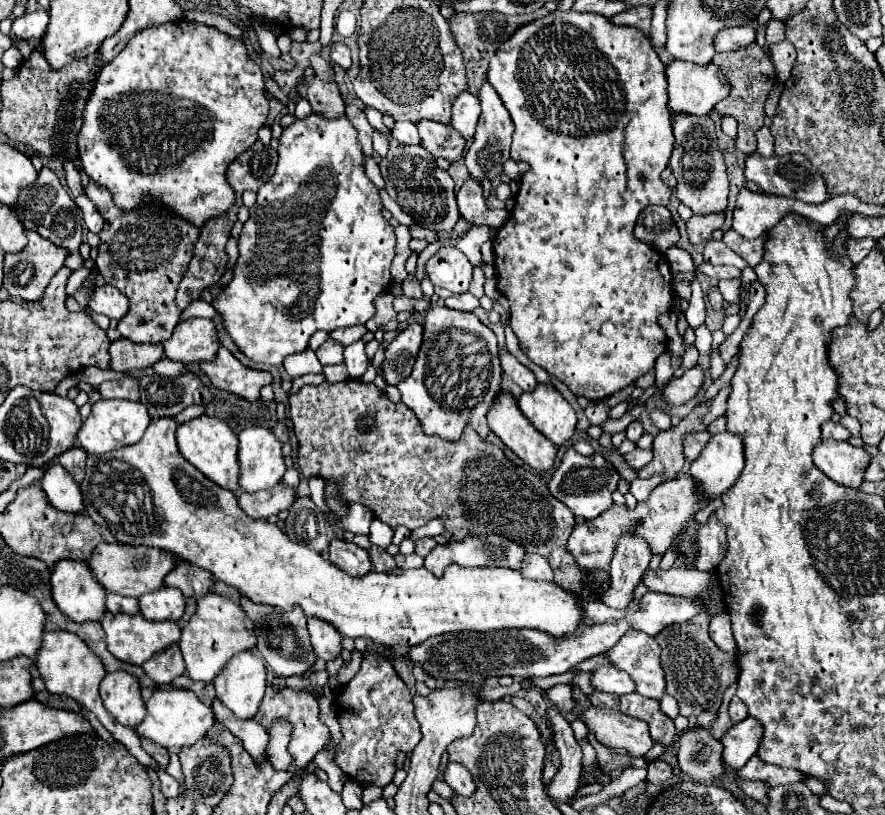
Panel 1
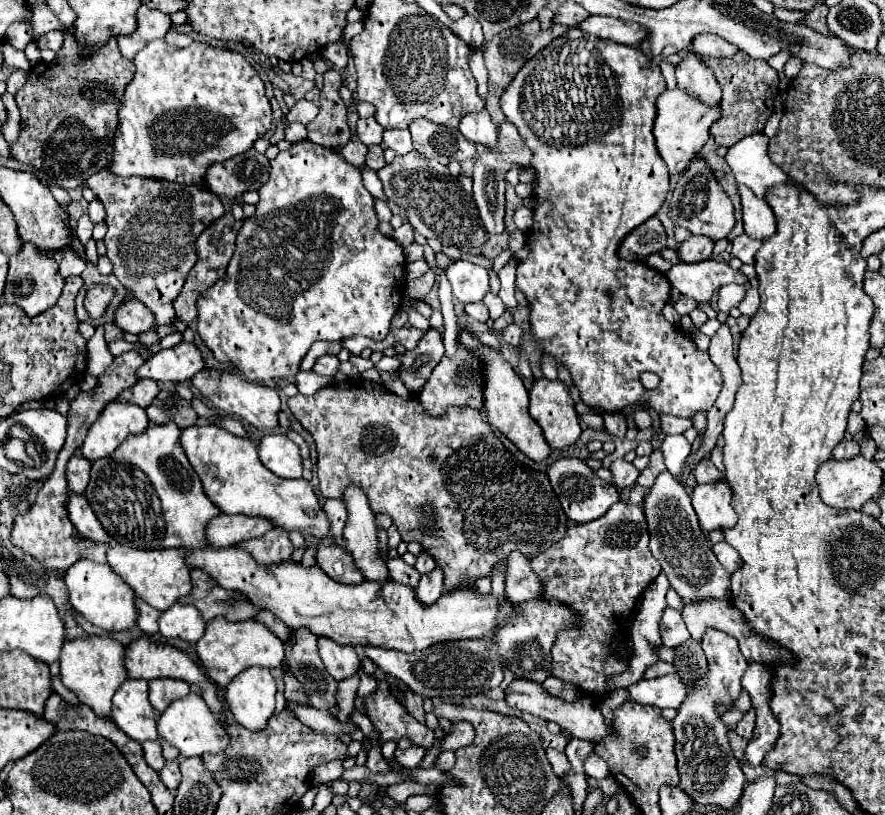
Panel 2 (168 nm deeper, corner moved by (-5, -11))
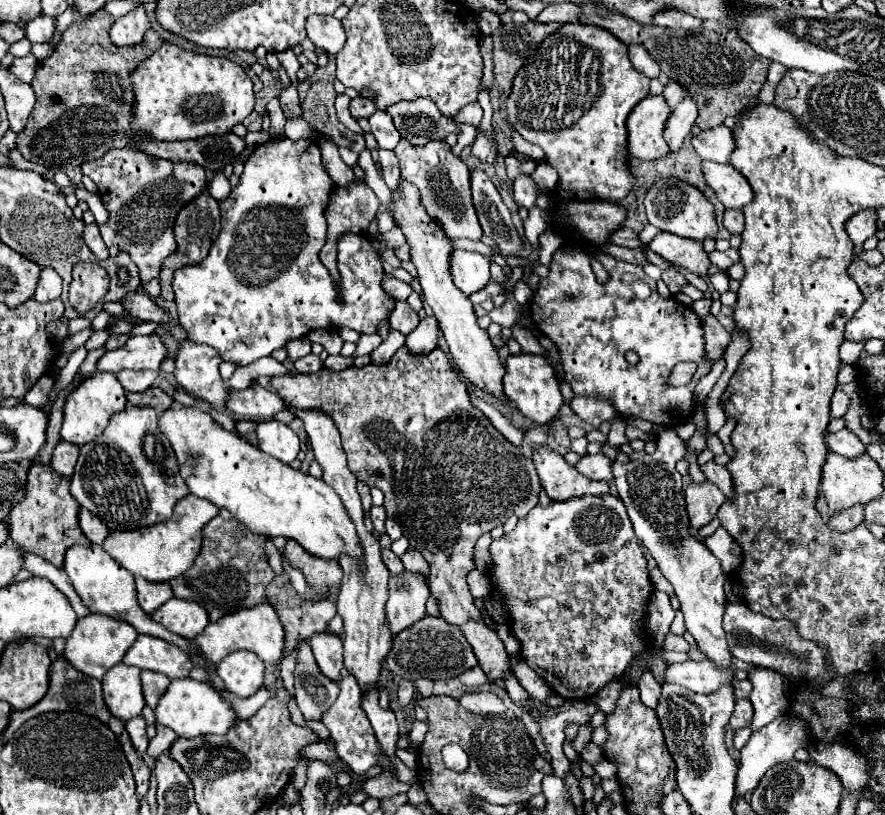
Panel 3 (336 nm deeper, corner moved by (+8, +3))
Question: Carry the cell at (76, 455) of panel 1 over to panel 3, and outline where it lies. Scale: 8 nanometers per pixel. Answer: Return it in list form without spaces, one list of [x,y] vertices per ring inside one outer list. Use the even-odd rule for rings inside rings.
[[[60,441],[54,447],[54,455],[52,455],[52,469],[64,477],[72,477],[74,473],[74,465],[78,459],[78,447],[68,443],[68,441]]]

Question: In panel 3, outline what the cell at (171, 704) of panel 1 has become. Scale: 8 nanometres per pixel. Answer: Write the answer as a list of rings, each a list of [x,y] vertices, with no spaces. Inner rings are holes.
[[[172,679],[166,693],[160,697],[156,709],[156,723],[170,727],[178,737],[202,737],[202,735],[224,735],[232,723],[238,719],[224,697],[220,697],[208,683],[200,683],[194,679]]]

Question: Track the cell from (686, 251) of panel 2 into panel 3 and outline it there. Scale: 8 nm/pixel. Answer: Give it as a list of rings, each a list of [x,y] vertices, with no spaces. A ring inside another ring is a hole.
[[[658,233],[650,243],[648,249],[658,253],[660,257],[664,257],[666,261],[674,263],[674,265],[682,265],[688,271],[706,277],[708,269],[710,269],[710,261],[708,255],[704,253],[703,242],[692,241],[692,239],[684,239],[678,237],[674,233]]]

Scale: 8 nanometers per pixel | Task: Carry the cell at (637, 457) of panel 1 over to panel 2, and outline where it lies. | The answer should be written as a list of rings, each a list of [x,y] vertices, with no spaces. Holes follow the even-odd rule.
[[[617,459],[611,463],[611,473],[613,473],[613,485],[619,489],[629,489],[635,485],[639,477],[639,469],[633,463],[627,463],[625,459]]]

